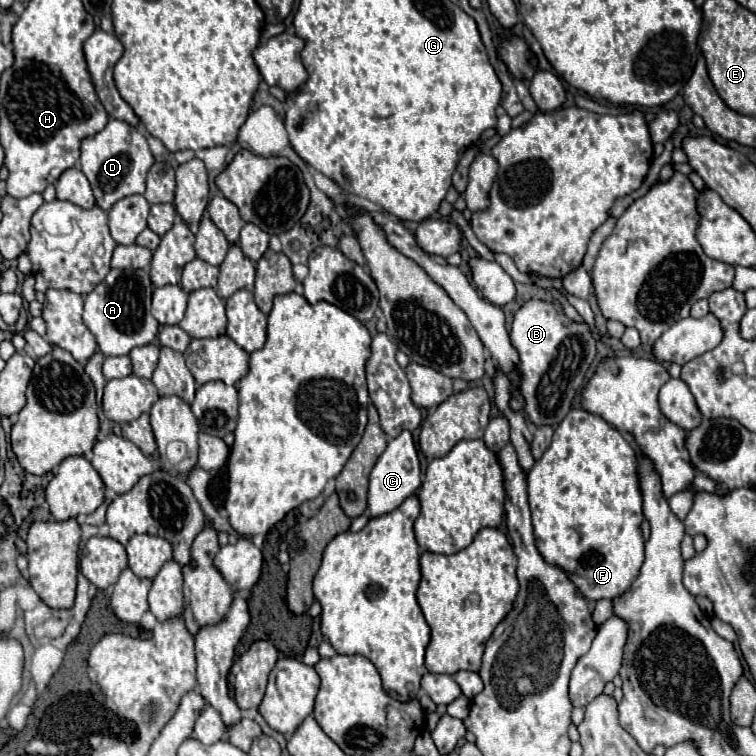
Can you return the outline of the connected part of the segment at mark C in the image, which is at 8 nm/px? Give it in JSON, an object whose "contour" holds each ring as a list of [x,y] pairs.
{"contour":[[[401,431],[399,437],[391,439],[387,443],[387,449],[375,463],[371,471],[371,483],[369,483],[369,511],[373,517],[379,517],[383,513],[389,513],[397,509],[409,495],[413,495],[421,485],[421,467],[417,457],[417,447],[413,441],[411,431]]]}

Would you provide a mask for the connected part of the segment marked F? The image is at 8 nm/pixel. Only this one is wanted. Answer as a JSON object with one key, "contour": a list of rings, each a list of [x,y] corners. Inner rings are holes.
{"contour":[[[571,409],[555,429],[551,447],[529,471],[527,485],[535,541],[543,559],[563,569],[585,599],[613,599],[625,593],[645,559],[641,535],[643,495],[639,487],[639,459],[633,445],[601,417],[583,409]]]}

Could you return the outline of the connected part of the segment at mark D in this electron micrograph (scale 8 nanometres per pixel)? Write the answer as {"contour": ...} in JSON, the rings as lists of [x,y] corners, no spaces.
{"contour":[[[111,119],[103,131],[81,143],[81,171],[89,179],[97,205],[103,211],[109,211],[123,197],[145,193],[145,177],[153,161],[145,135],[119,119]]]}

